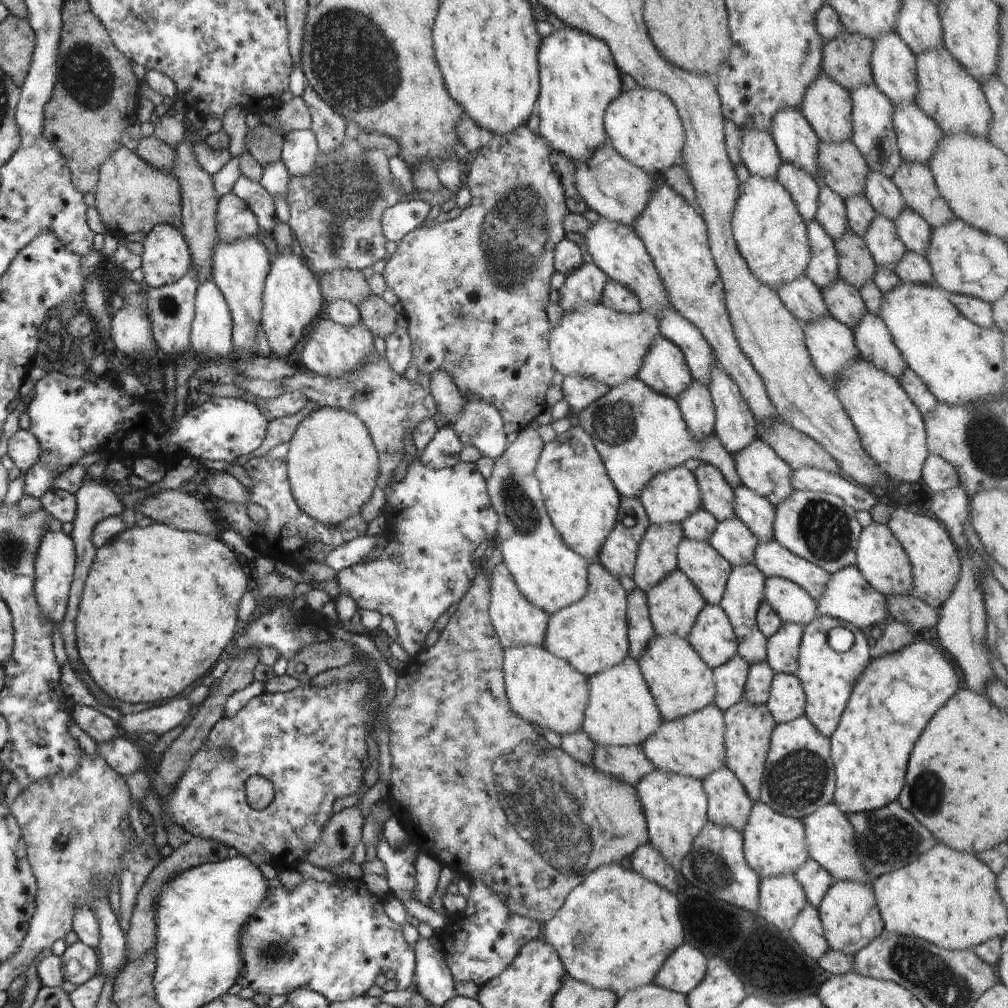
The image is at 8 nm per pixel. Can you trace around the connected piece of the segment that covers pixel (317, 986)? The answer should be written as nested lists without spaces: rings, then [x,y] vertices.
[[[306,880],[292,890],[270,887],[264,900],[258,904],[246,926],[242,928],[240,938],[240,956],[242,968],[236,978],[236,984],[242,988],[251,988],[255,993],[268,996],[284,996],[297,988],[310,988],[319,992],[328,1000],[345,1001],[367,994],[374,985],[378,974],[394,970],[400,978],[400,988],[405,990],[414,983],[415,956],[412,945],[402,935],[402,927],[392,921],[384,911],[384,905],[378,902],[378,896],[364,888],[364,898],[356,882],[316,882]]]

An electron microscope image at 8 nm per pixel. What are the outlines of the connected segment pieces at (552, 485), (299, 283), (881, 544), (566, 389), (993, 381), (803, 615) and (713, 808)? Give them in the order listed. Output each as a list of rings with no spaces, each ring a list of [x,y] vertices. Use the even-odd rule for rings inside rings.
[[[579,425],[556,435],[552,442],[543,445],[534,476],[539,482],[548,516],[564,544],[589,563],[598,563],[604,540],[608,538],[608,534],[612,532],[612,528],[616,524],[621,496],[606,472],[606,467],[594,446],[592,437]]]
[[[290,252],[278,253],[272,258],[270,272],[266,276],[262,294],[262,330],[266,334],[271,351],[280,357],[287,356],[296,348],[300,338],[319,318],[324,304],[318,276],[313,273],[300,256]]]
[[[875,523],[861,530],[856,548],[855,566],[864,577],[864,580],[882,594],[886,596],[896,596],[896,594],[912,595],[914,592],[914,580],[912,578],[911,564],[906,556],[906,551],[892,534],[888,525]]]
[[[584,376],[564,377],[561,388],[563,398],[566,399],[570,408],[578,413],[582,412],[583,408],[588,408],[595,400],[602,398],[609,389],[606,384],[592,378],[584,378]]]
[[[901,282],[883,294],[880,318],[907,366],[940,404],[966,406],[966,402],[994,400],[1005,392],[1003,333],[995,327],[980,328],[964,318],[938,285]]]
[[[785,578],[766,579],[765,598],[772,610],[780,617],[780,622],[791,622],[806,626],[817,614],[817,602],[798,584]]]
[[[724,765],[701,781],[707,796],[709,821],[743,834],[753,804],[734,772]]]

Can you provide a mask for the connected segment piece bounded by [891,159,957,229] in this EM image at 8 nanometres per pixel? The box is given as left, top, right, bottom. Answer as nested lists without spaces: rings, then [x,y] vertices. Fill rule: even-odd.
[[[902,159],[900,168],[892,176],[909,209],[920,214],[931,229],[940,228],[957,217],[942,198],[931,171],[931,167],[920,162]]]

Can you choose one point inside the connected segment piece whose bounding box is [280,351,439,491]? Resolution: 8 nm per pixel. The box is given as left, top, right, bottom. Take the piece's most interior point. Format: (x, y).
(391, 406)

